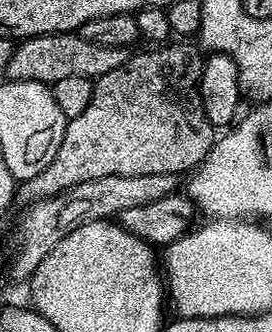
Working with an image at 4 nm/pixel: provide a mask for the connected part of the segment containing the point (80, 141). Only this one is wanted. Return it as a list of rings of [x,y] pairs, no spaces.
[[[175,40],[170,44],[160,45],[158,48],[147,48],[144,54],[132,53],[125,60],[125,64],[121,64],[121,68],[113,68],[113,72],[105,72],[105,76],[94,79],[93,100],[89,100],[89,105],[85,107],[85,112],[81,112],[81,116],[68,121],[65,136],[61,140],[61,148],[57,148],[57,156],[53,160],[53,164],[49,164],[49,168],[45,168],[45,172],[37,172],[37,176],[33,176],[28,182],[22,183],[22,193],[24,190],[29,196],[28,199],[38,200],[60,194],[62,190],[68,190],[77,184],[85,184],[85,180],[97,180],[101,176],[149,176],[153,172],[183,176],[183,173],[186,175],[202,166],[205,156],[217,141],[217,130],[205,116],[203,105],[199,99],[199,78],[203,74],[205,58],[200,47],[195,44],[190,46],[191,44],[187,40]]]

